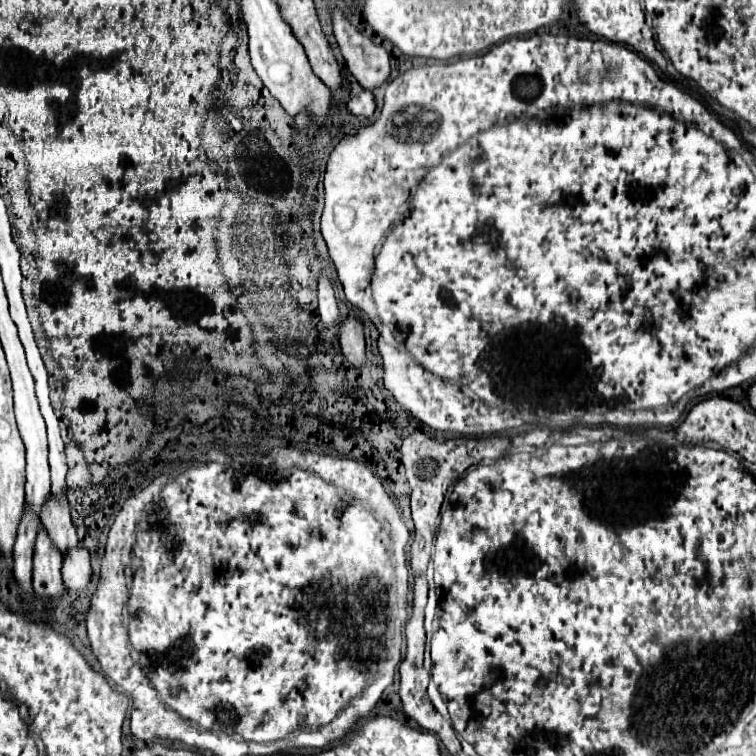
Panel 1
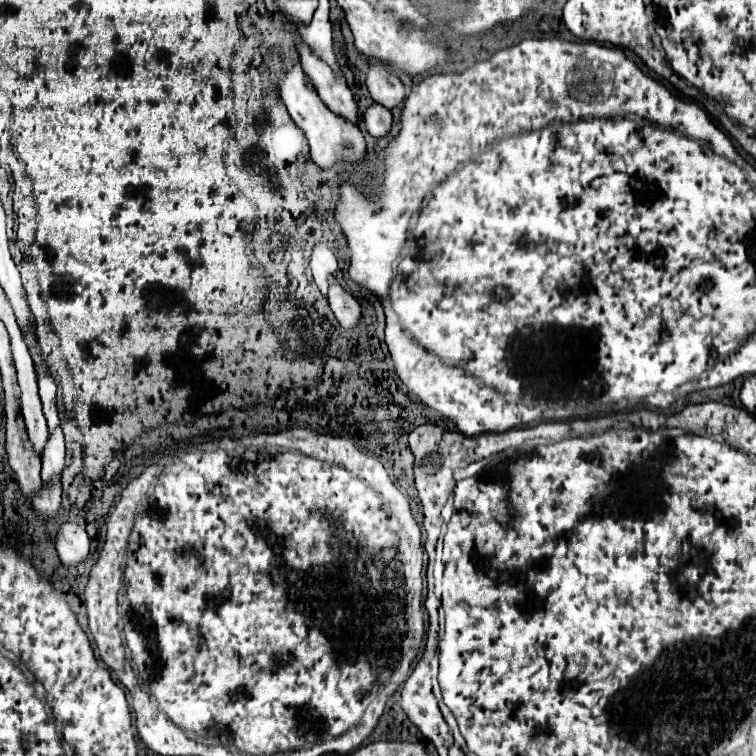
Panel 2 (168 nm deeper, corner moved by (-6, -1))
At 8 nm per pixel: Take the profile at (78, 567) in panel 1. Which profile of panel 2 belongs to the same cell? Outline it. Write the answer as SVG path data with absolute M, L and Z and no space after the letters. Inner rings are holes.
M63 522L59 526L57 538L55 538L55 548L65 566L75 566L83 562L89 556L89 536L87 532L77 526L75 522Z

